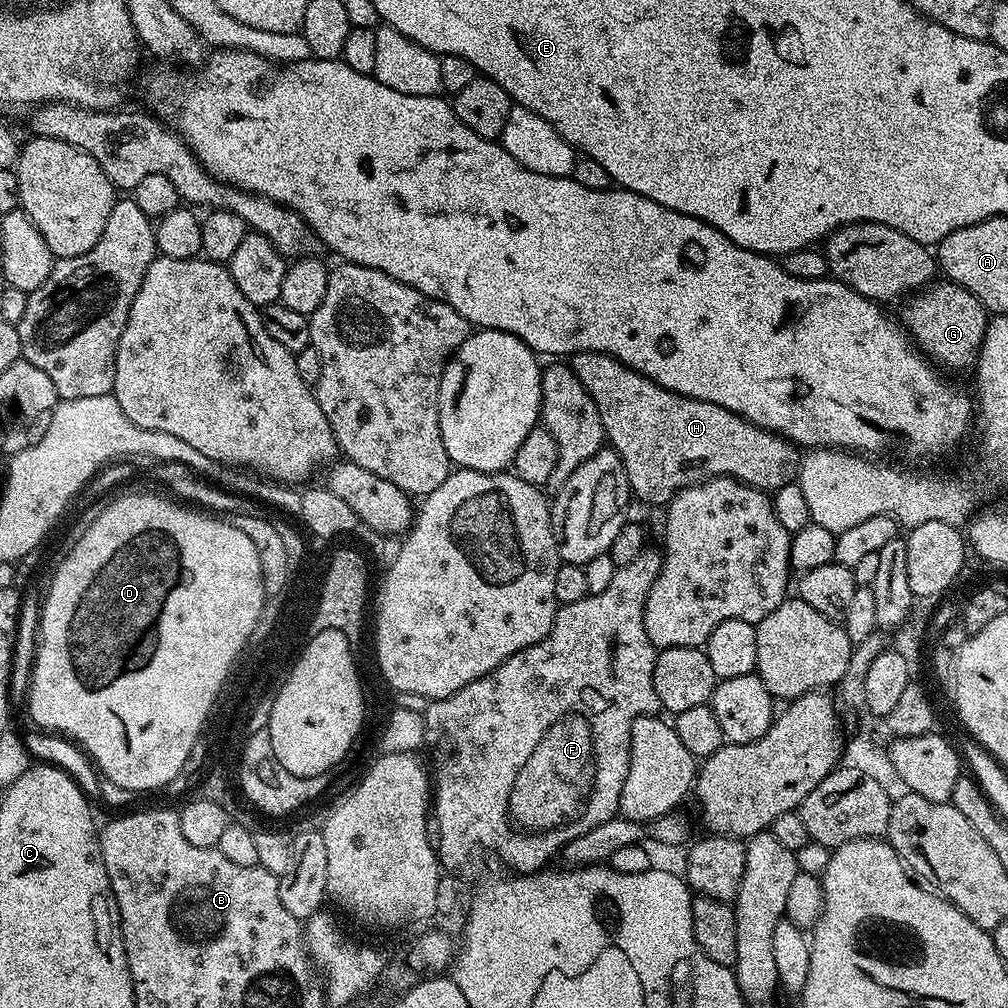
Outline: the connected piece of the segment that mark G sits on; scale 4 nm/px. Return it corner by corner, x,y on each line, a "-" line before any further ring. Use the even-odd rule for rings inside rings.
951,282
933,283
907,297
902,323
917,348
937,365
948,368
972,368
980,356
980,347
988,329
990,313
970,290

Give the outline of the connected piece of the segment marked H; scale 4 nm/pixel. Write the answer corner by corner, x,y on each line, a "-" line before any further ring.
578,352
570,366
598,406
607,443
622,458
637,501
667,505
683,488
711,476
732,476
765,490
781,488
799,477
801,449
778,432
759,428
714,402
674,394
601,352

